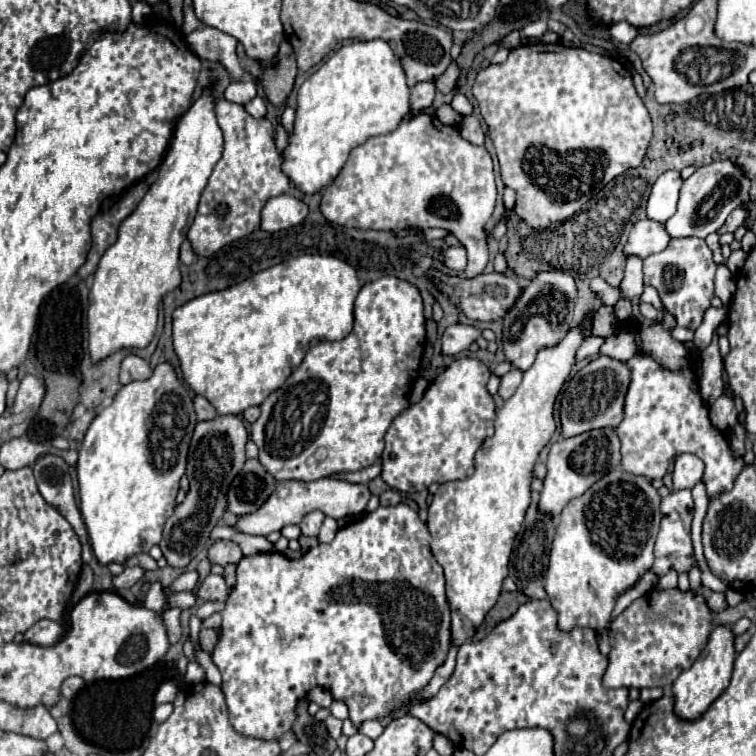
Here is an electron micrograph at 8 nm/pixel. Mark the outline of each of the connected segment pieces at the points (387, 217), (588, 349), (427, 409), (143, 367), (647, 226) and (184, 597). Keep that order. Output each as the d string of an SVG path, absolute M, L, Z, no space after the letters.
M420 112L412 118L406 118L398 124L396 130L392 130L390 134L384 136L374 136L370 138L366 144L354 148L350 152L350 158L344 166L344 170L338 174L338 178L334 180L332 186L322 190L322 204L320 210L324 214L326 220L330 220L332 224L340 224L340 226L348 226L348 228L362 228L362 230L378 230L378 231L394 231L408 230L408 228L446 228L452 230L452 234L462 242L462 246L468 252L468 268L466 268L466 278L474 278L478 274L484 272L486 264L488 264L488 246L486 246L486 232L484 232L484 224L488 222L488 218L492 216L494 210L494 202L496 202L496 182L494 182L494 170L492 170L492 158L488 154L488 150L484 146L474 146L468 140L464 140L460 136L460 130L456 126L446 126L442 124L436 116L430 116L426 112Z
M592 336L592 338L584 340L582 346L576 350L576 362L584 360L584 358L588 358L588 356L594 356L594 354L598 352L598 348L600 348L602 342L604 342L604 338L598 338L598 336Z
M458 358L428 386L418 404L408 406L394 418L394 424L390 424L386 432L386 448L382 454L382 478L390 488L398 492L420 492L432 482L464 480L474 472L476 450L484 438L494 434L494 400L486 392L488 378L490 370L484 362L476 358Z
M126 356L124 362L122 362L122 368L120 368L120 384L128 384L128 382L134 382L134 380L148 380L152 374L150 366L146 360L142 360L140 356Z
M644 218L632 226L628 240L624 244L624 256L626 258L638 256L644 260L650 254L662 252L668 246L668 242L670 242L670 236L666 234L664 224Z
M178 592L178 594L172 594L172 596L168 596L168 600L166 600L166 610L168 608L190 608L190 606L194 606L194 602L196 602L196 594L194 592Z

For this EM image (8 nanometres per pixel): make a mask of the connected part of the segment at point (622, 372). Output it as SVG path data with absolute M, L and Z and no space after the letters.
M600 356L586 364L566 386L560 400L562 436L572 438L594 428L616 428L624 416L624 396L630 384L630 370L624 362Z

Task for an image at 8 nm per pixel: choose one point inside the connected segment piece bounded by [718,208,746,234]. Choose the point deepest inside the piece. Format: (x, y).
(736, 219)

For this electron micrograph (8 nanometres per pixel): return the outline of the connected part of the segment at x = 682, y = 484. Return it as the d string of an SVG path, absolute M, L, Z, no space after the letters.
M682 454L676 458L674 462L674 490L684 490L684 488L692 488L694 484L698 484L702 480L704 474L704 464L698 456L694 454Z

